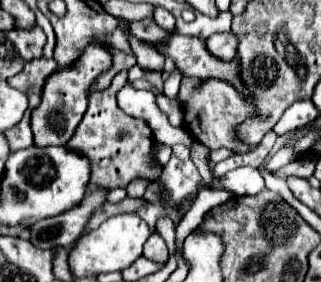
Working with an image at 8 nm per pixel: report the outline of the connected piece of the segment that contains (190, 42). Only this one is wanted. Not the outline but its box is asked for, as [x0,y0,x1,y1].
[157,34,249,94]

